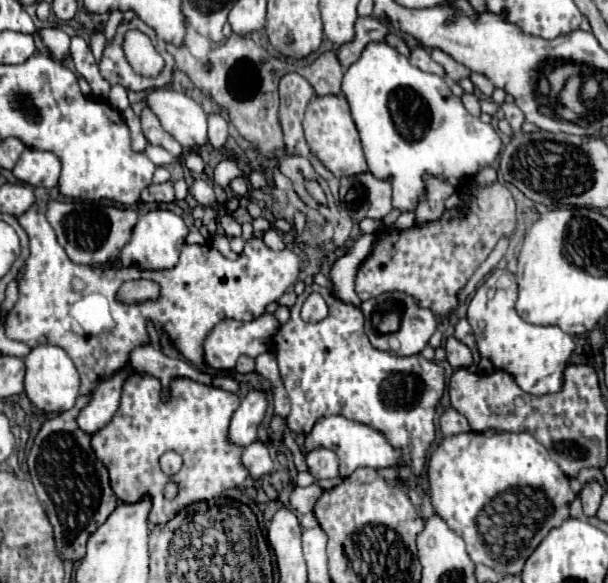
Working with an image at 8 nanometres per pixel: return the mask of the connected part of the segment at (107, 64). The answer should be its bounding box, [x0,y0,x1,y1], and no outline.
[104,18,174,90]

